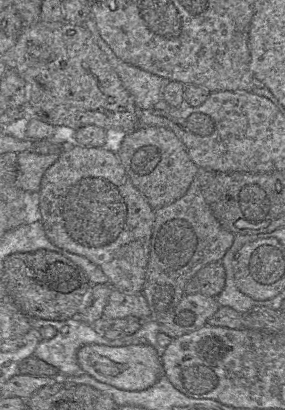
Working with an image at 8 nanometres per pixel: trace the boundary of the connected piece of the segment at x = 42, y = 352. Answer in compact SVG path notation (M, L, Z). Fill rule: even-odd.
M78 316L70 318L66 321L53 321L40 318L29 318L30 328L41 329L43 327L54 327L56 335L49 340L42 340L37 345L33 356L43 360L44 362L55 366L59 370L59 374L63 376L79 376L84 373L77 361L77 352L79 349L87 344L99 344L110 347L123 347L132 343L131 336L124 335L118 340L107 340L103 335L99 335L93 325L87 324L82 321Z

